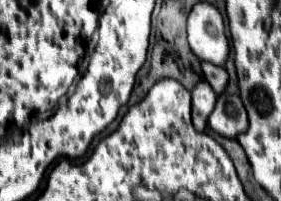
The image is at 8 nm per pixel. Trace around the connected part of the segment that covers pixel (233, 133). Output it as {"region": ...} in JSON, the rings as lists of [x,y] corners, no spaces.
{"region":[[[219,95],[213,113],[207,119],[209,127],[223,137],[237,137],[247,129],[247,113],[237,95]]]}

